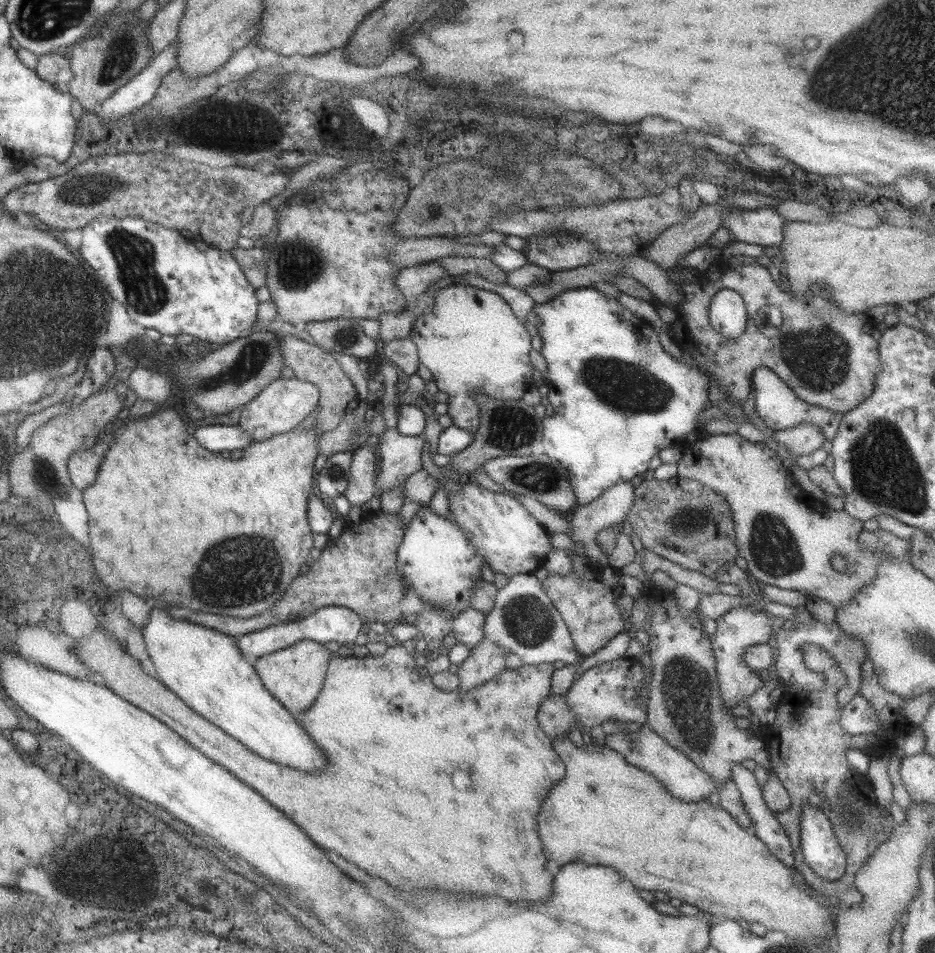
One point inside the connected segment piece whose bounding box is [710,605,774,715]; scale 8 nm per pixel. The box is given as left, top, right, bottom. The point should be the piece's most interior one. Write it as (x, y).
(739, 627)

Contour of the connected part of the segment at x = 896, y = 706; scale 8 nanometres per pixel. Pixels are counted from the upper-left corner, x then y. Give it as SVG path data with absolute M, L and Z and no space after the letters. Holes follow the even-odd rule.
M869 659L863 662L861 684L859 694L869 700L875 708L879 729L877 733L868 735L850 735L845 733L839 724L841 709L836 700L836 692L827 692L829 698L825 698L825 685L822 689L798 693L799 686L793 684L784 686L780 699L775 704L775 720L761 729L761 736L765 744L765 750L771 760L772 772L781 781L790 797L789 812L795 812L797 818L779 818L779 813L774 817L780 822L781 828L789 830L787 834L793 851L794 867L797 873L803 876L807 886L817 894L823 895L831 901L837 901L842 908L853 908L861 903L863 895L855 889L855 873L865 863L867 857L881 844L891 832L895 822L887 815L879 805L871 802L872 788L870 782L865 780L865 773L855 770L845 758L845 750L853 748L864 752L868 757L875 754L890 755L890 745L902 734L908 733L913 726L906 717L901 715L902 697L887 692L879 686L873 664ZM803 804L819 808L827 820L831 822L831 828L835 832L835 838L842 848L845 859L845 871L839 879L833 882L814 878L811 868L803 864L801 847L799 846L799 816Z

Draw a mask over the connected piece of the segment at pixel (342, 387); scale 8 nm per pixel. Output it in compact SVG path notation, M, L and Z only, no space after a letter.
M291 334L279 335L279 341L281 341L279 351L283 357L283 366L291 369L296 380L311 383L318 389L318 406L320 408L314 424L317 424L323 433L335 429L339 421L358 405L358 394L355 392L353 384L345 376L335 358L317 345L309 341L304 342Z

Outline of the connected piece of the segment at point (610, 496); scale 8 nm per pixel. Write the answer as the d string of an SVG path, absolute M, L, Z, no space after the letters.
M621 481L603 490L603 492L597 496L595 500L591 500L590 503L574 506L573 518L571 518L570 521L572 531L565 533L565 535L569 536L577 547L581 547L583 554L592 562L598 564L598 566L603 567L608 565L608 555L603 553L596 544L597 533L603 528L621 524L625 520L631 508L634 491L634 486L631 485L631 481Z

